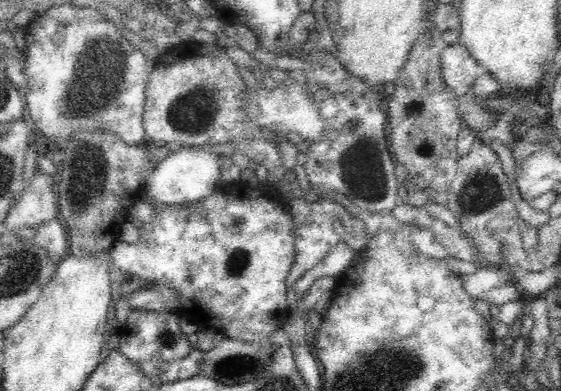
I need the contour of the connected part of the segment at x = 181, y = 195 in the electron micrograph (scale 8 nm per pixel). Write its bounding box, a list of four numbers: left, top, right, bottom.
[143,148,222,204]

